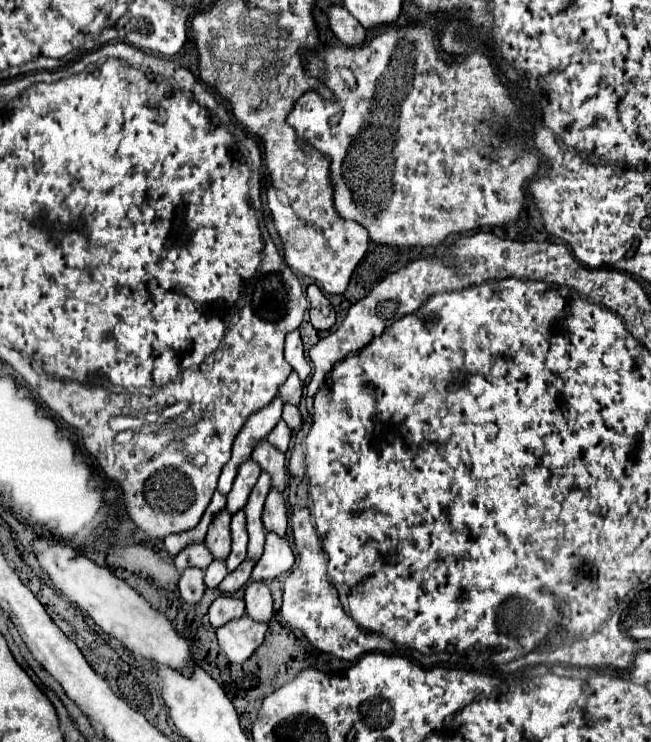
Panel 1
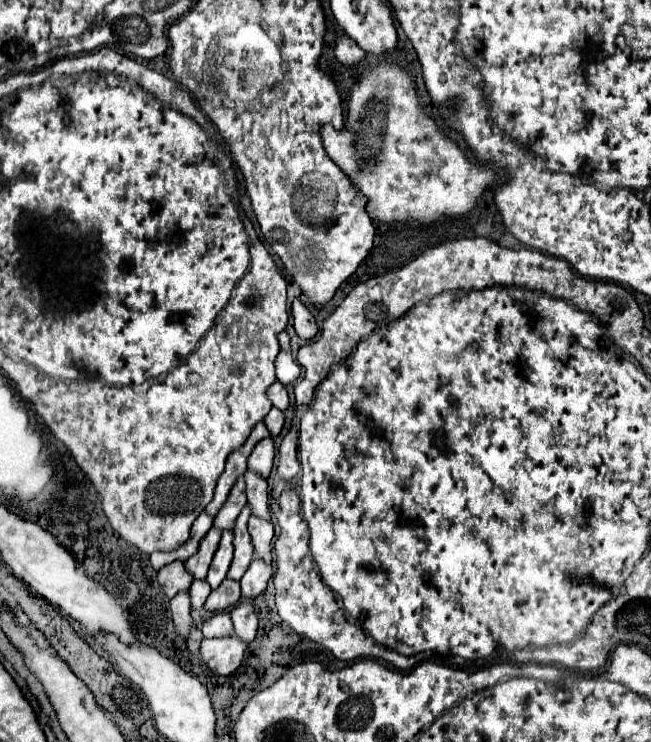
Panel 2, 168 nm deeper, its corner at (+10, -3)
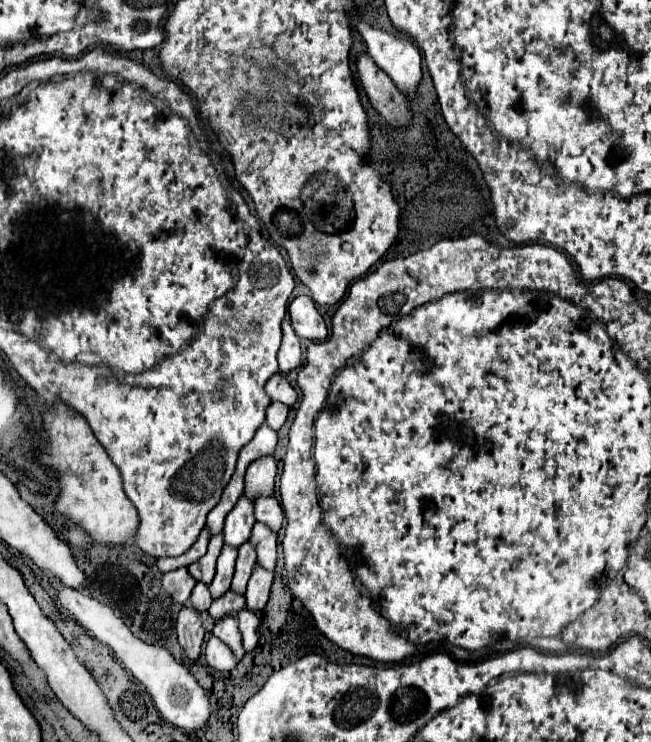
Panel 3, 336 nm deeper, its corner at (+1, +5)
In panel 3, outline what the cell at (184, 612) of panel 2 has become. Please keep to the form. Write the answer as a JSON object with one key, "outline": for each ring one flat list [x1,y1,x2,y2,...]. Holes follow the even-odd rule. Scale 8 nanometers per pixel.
{"outline":[[183,606,177,618,177,634,179,634,179,646,183,648,185,656,195,662,201,654,203,644,203,626,199,620,199,612,193,612,191,606]]}

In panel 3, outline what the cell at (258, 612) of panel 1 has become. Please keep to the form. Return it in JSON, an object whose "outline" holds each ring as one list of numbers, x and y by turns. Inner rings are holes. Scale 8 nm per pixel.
{"outline":[[247,608,241,610,237,614,237,620,239,620,239,632,243,636,243,648,245,652,251,652,255,646,257,646,257,640,259,640,259,624,261,624,261,614,255,614,255,612,249,612]]}

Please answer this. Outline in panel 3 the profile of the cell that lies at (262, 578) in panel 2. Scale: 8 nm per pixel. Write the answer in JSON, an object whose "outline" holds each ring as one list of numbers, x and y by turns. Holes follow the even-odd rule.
{"outline":[[253,568,253,574,247,584,247,608,253,612,261,612,269,600,269,590,273,584,273,572,265,572,261,568]]}

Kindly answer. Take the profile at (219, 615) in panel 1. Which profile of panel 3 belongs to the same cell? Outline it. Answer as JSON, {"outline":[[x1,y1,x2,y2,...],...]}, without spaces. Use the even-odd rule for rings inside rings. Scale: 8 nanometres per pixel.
{"outline":[[225,616,225,620,219,620,213,628,213,634,231,648,231,652,235,654,235,660,241,660,245,656,235,616]]}

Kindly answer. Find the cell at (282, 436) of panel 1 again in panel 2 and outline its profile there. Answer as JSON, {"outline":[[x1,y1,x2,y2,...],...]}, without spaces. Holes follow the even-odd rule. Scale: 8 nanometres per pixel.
{"outline":[[268,436,268,438,260,440,260,444,256,444,256,448,252,450,252,454,248,458,248,468,252,468,254,472,260,472,264,478,268,478,272,464,274,464,274,456,276,456,274,440,272,440,272,436]]}

